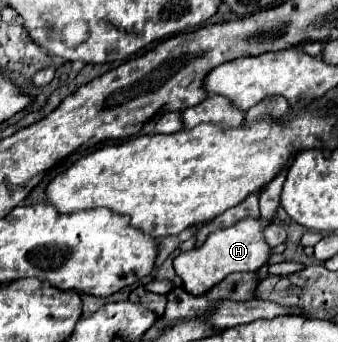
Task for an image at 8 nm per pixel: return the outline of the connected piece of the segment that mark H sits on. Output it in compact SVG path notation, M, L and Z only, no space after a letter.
M243 218L231 228L211 232L199 248L181 252L175 258L173 266L177 276L183 280L183 290L193 296L201 296L233 272L255 272L253 268L261 268L263 264L267 264L269 246L263 236L263 230L267 224L269 222L265 218Z

